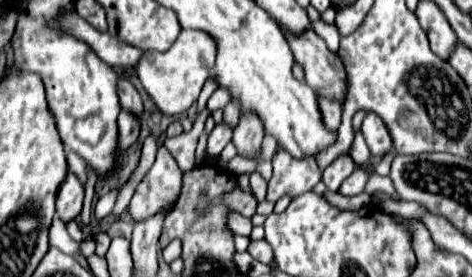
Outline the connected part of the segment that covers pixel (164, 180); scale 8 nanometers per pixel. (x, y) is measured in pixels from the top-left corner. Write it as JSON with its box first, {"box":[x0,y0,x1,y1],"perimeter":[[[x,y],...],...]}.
{"box":[130,145,182,221],"perimeter":[[[162,145],[156,153],[156,161],[150,171],[138,183],[132,201],[130,201],[130,215],[140,221],[152,213],[156,213],[164,203],[172,201],[182,183],[182,171],[176,165],[170,151]]]}

